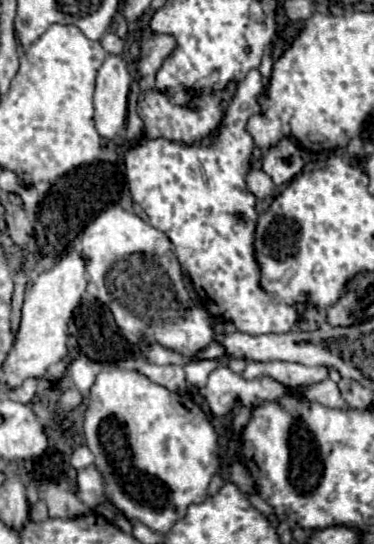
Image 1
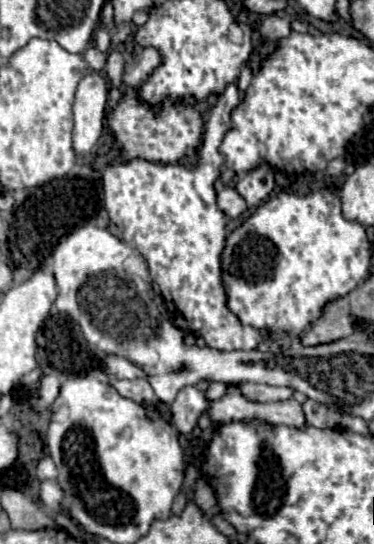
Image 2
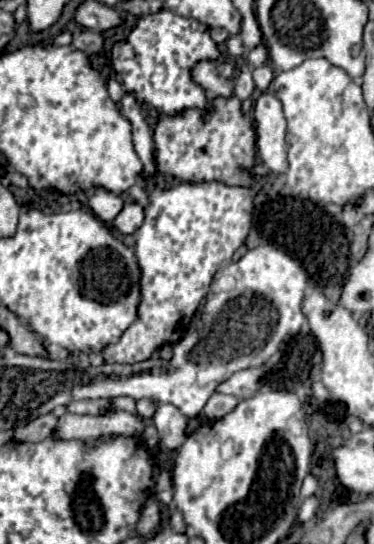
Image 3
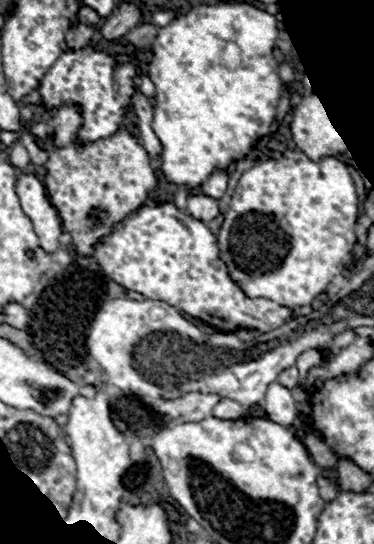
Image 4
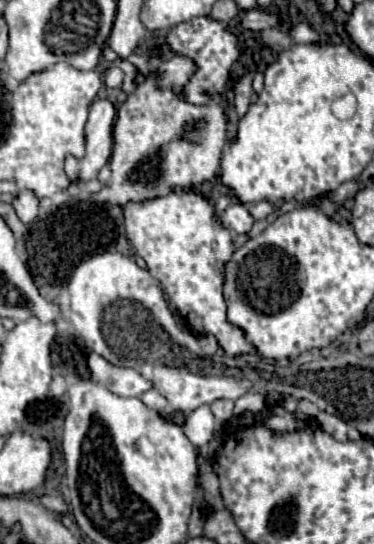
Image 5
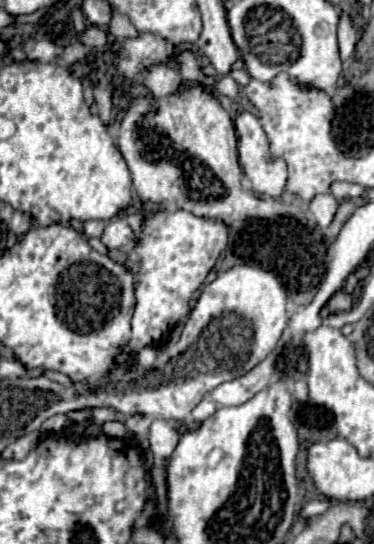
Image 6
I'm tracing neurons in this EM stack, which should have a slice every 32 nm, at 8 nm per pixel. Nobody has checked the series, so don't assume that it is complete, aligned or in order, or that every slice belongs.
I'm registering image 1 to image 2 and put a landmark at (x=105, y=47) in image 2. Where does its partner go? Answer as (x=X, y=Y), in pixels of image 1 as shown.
(x=124, y=33)

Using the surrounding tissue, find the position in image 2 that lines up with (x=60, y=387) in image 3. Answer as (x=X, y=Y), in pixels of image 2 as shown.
(x=296, y=372)

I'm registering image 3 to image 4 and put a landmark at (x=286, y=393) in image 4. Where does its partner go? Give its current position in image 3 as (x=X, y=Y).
(x=161, y=420)

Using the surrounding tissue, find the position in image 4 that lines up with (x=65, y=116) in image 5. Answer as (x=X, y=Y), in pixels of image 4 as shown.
(x=0, y=214)

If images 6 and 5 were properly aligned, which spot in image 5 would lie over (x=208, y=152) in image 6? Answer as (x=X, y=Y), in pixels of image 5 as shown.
(x=140, y=141)

